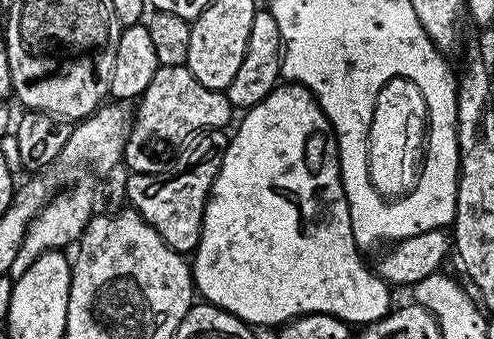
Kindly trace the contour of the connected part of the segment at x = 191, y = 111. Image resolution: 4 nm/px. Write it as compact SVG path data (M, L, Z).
M185 65L159 67L156 75L152 75L152 83L148 83L141 97L137 98L137 105L138 110L135 113L133 110L132 124L128 129L128 145L131 150L142 149L153 141L182 141L190 136L193 138L199 131L225 130L225 125L230 121L230 113L232 114L232 106L225 92L204 87L204 83L196 80Z

